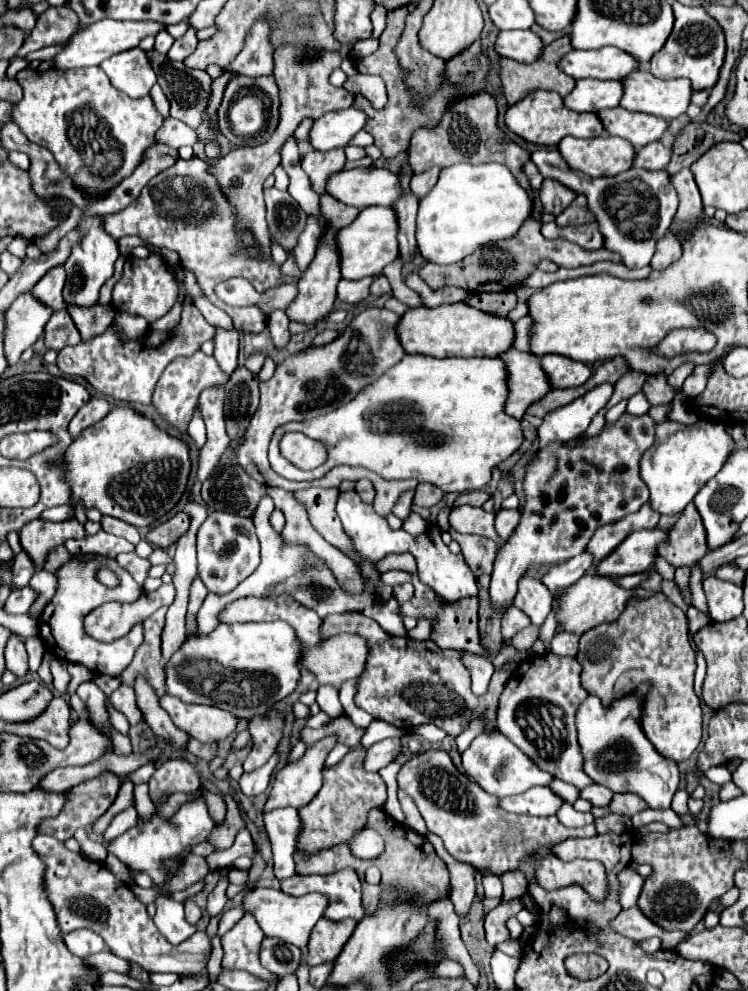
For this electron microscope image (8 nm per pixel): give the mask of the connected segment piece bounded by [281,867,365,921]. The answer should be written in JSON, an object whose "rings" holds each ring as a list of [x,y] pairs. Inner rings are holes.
{"rings":[[[345,867],[331,875],[295,875],[291,881],[285,881],[281,889],[291,895],[305,895],[311,891],[327,895],[329,907],[323,917],[333,921],[341,921],[345,917],[359,921],[365,915],[361,907],[361,881],[351,867]]]}

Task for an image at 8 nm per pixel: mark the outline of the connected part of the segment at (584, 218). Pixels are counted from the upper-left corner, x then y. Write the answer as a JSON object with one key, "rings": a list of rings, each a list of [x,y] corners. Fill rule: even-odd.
{"rings":[[[577,195],[577,199],[561,213],[557,215],[557,225],[566,227],[571,225],[585,225],[589,221],[593,221],[591,213],[587,213],[587,201],[583,195]]]}

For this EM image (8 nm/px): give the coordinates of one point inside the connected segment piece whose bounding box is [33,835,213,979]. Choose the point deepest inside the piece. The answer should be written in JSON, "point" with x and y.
{"point":[83,893]}

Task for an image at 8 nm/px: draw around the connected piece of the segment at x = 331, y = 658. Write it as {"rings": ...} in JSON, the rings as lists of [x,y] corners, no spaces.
{"rings":[[[339,633],[321,643],[321,647],[309,647],[303,651],[301,665],[307,667],[321,685],[331,683],[339,687],[345,679],[361,675],[367,661],[367,643],[359,635]]]}

